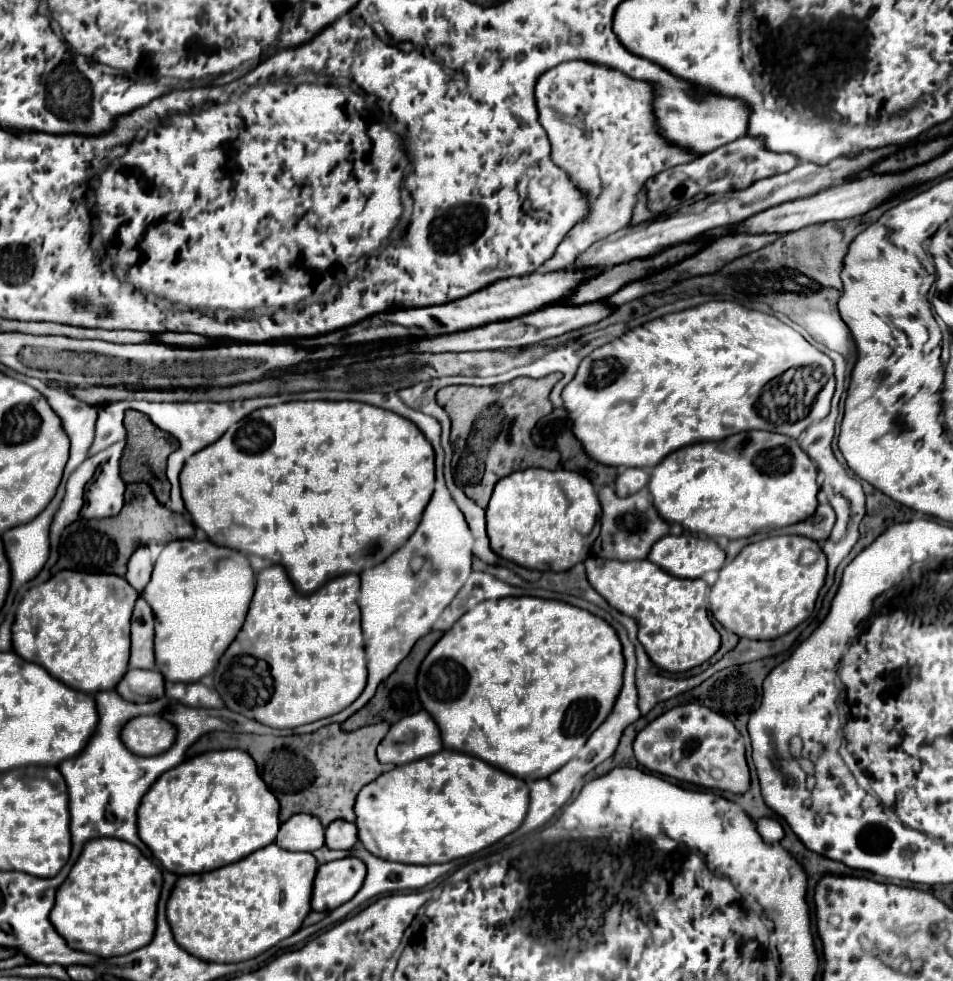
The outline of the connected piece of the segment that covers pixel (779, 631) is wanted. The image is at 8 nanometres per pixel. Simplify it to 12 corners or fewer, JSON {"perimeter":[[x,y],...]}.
{"perimeter":[[796,535],[746,545],[710,587],[738,637],[810,617],[826,555]]}

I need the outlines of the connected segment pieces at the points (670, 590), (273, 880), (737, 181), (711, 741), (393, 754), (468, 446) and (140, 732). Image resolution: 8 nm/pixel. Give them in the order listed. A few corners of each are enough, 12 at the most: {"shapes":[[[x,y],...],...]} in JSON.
{"shapes":[[[648,559],[584,561],[656,667],[710,659],[706,581]],[[272,843],[180,877],[176,943],[240,963],[294,935],[318,861]],[[744,135],[646,181],[664,213],[696,193],[748,187],[800,159]],[[704,705],[634,739],[638,763],[714,791],[750,789],[744,739]],[[420,709],[390,727],[378,759],[406,765],[442,749],[434,717]],[[560,375],[490,387],[452,385],[436,401],[452,419],[456,485],[480,507],[528,467],[534,425]],[[160,715],[124,725],[122,741],[136,755],[160,755],[176,727]]]}

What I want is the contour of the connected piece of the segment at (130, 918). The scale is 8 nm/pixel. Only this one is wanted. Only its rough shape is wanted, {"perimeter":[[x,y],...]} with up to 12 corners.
{"perimeter":[[92,839],[56,893],[72,949],[132,953],[154,937],[160,867]]}

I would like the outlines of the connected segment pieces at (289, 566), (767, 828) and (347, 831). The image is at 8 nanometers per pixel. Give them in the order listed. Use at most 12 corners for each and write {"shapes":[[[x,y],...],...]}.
{"shapes":[[[258,409],[180,473],[296,591],[384,563],[434,493],[412,421]],[[772,817],[758,819],[766,843],[784,839],[782,825]],[[332,821],[326,829],[330,849],[352,849],[356,825]]]}

